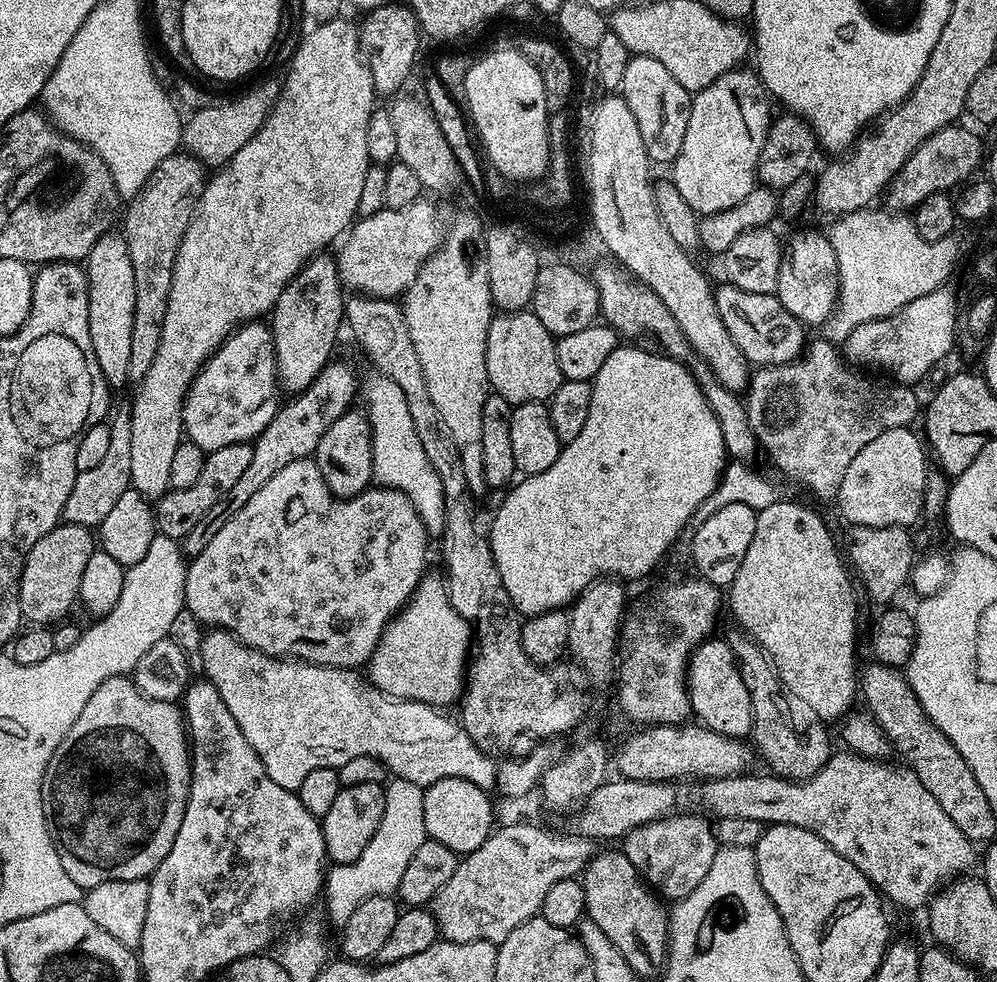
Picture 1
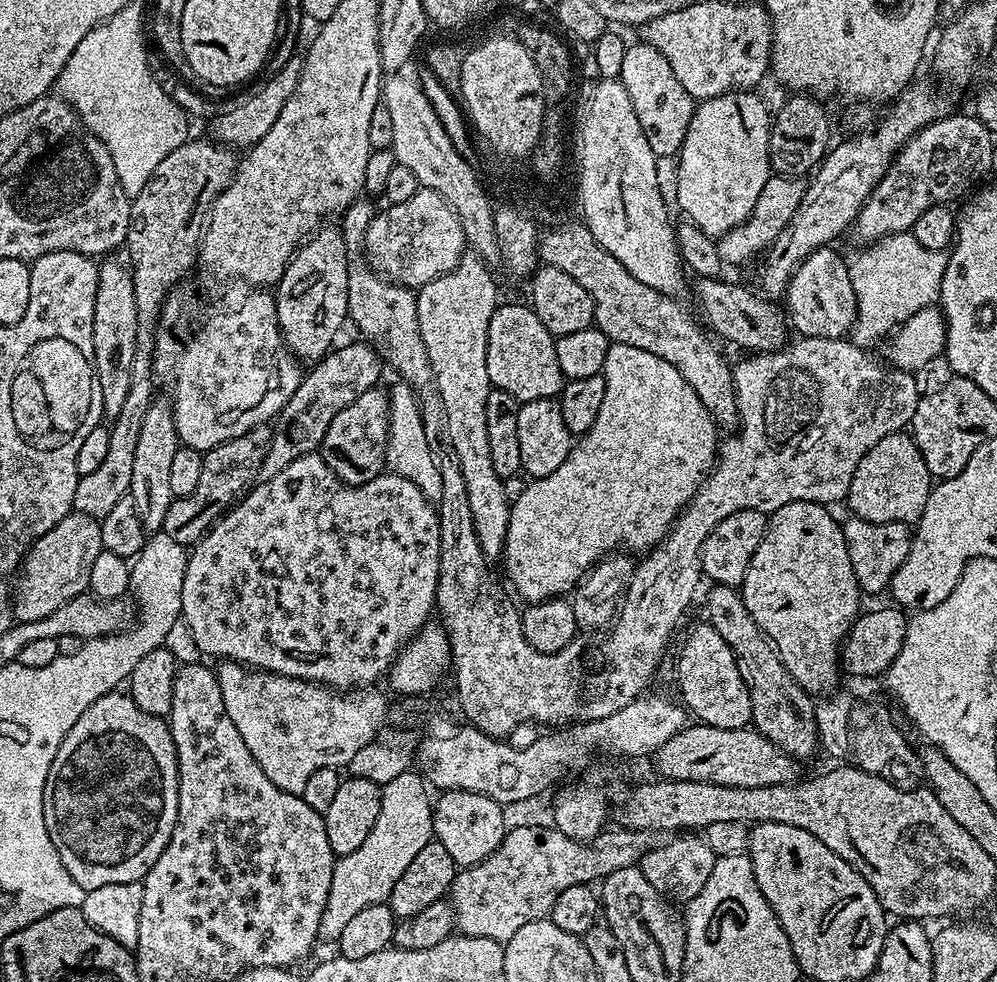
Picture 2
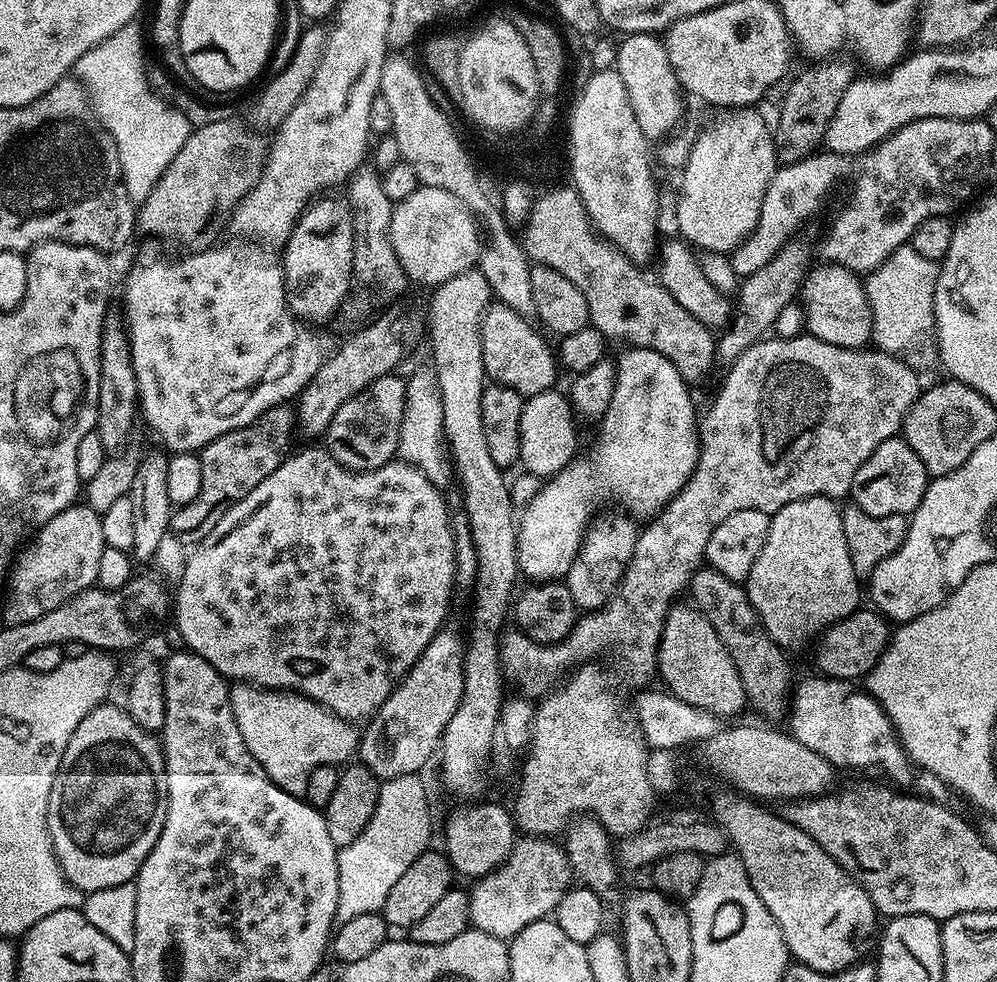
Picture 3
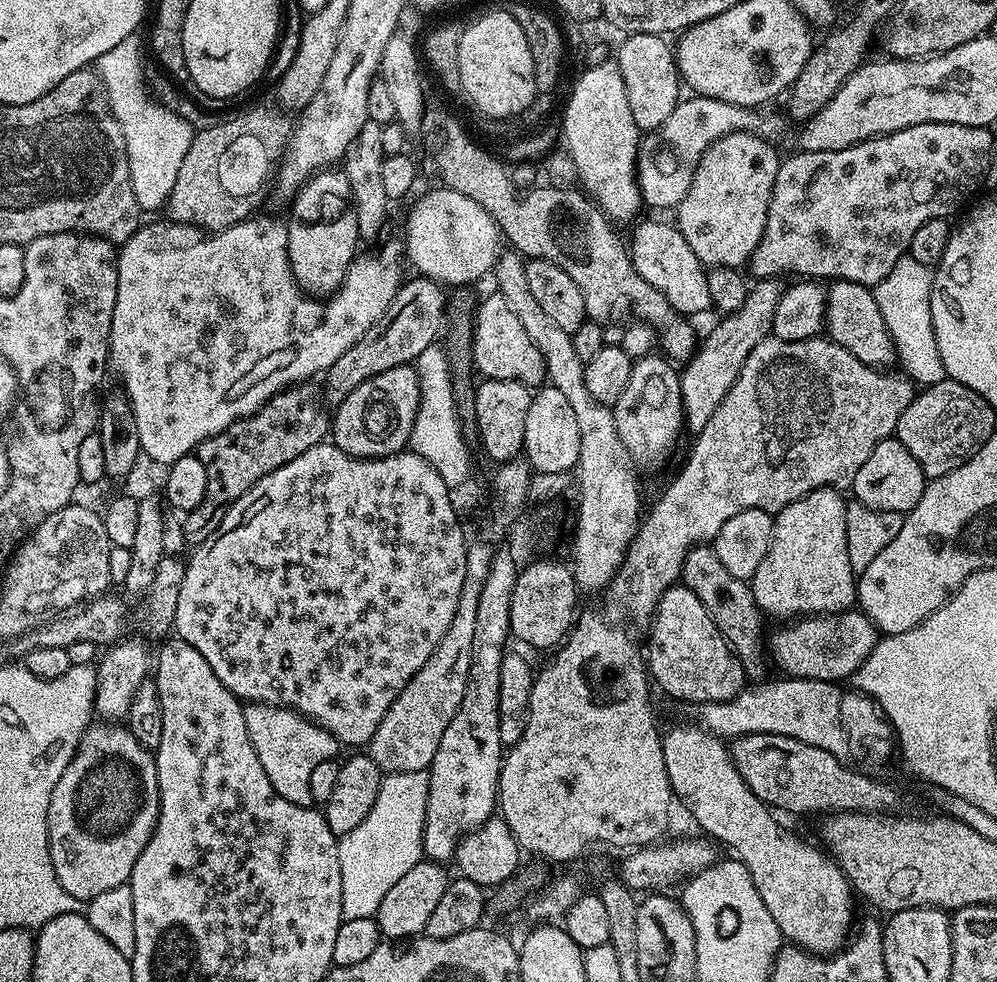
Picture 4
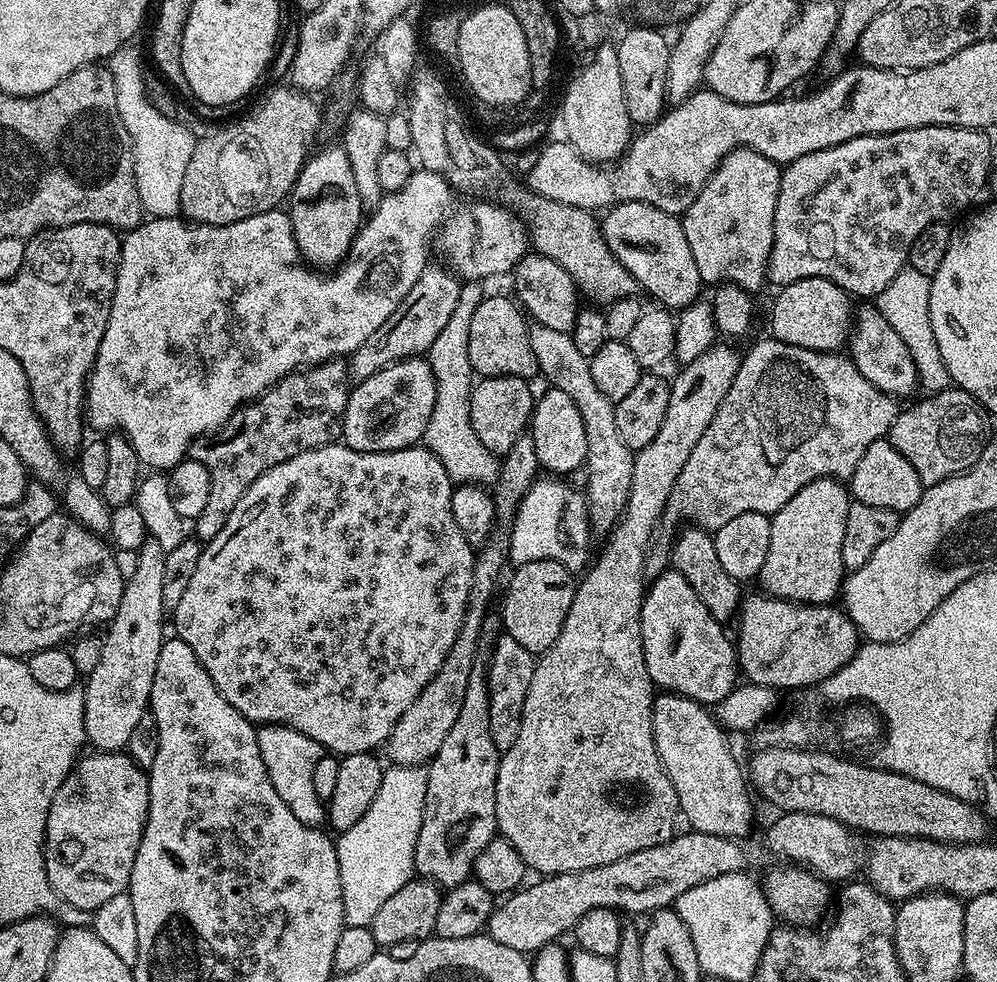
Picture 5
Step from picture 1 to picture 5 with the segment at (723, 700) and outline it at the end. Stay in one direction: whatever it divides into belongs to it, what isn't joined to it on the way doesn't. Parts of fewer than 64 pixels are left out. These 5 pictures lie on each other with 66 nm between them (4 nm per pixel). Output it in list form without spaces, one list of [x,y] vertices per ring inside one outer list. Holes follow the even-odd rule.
[[[664,570],[657,576],[660,577],[653,584],[651,581],[647,585],[644,601],[640,607],[640,637],[644,647],[646,670],[657,689],[697,700],[705,706],[715,706],[738,686],[736,645],[730,639],[729,633],[728,636],[724,633],[725,625],[721,621],[715,620],[710,614],[710,610],[706,610],[706,606],[702,606],[702,598],[698,598],[698,594],[694,594],[690,582],[686,582],[686,578],[682,578],[680,572]]]

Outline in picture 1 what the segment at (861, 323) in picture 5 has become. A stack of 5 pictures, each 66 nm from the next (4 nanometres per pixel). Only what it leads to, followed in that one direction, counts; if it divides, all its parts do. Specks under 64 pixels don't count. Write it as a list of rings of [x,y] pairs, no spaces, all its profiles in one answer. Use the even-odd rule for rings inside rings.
[[[823,231],[800,236],[789,244],[787,242],[774,295],[805,326],[822,326],[832,317],[836,302],[840,299],[840,275],[834,246],[830,246]]]

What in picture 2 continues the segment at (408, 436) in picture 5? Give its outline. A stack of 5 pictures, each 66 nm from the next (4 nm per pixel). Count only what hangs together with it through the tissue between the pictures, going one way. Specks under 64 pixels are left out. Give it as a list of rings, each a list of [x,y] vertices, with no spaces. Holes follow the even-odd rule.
[[[377,386],[366,390],[366,394],[358,394],[358,398],[354,398],[354,402],[330,422],[330,430],[326,430],[326,438],[322,438],[318,455],[343,484],[362,486],[385,471],[390,435],[390,396],[382,389]]]

